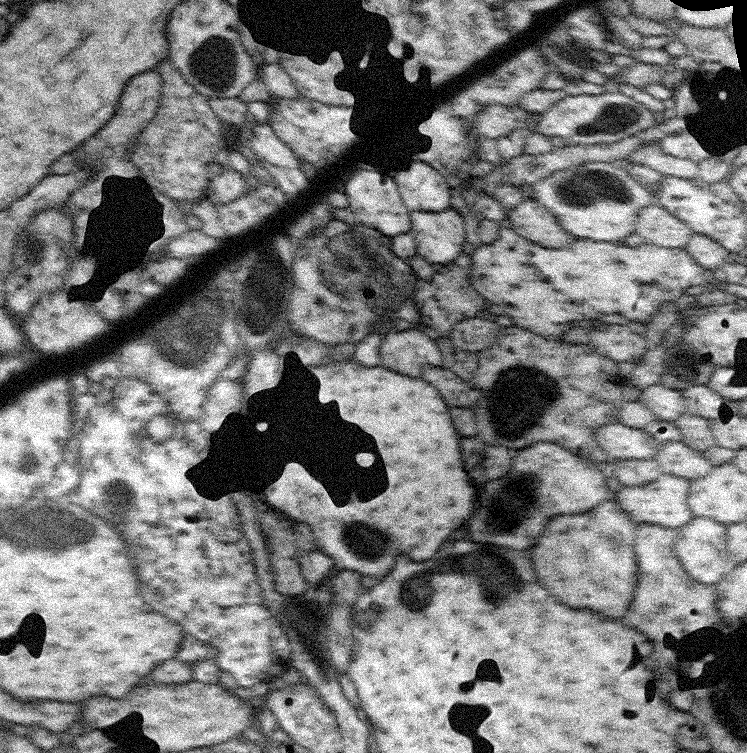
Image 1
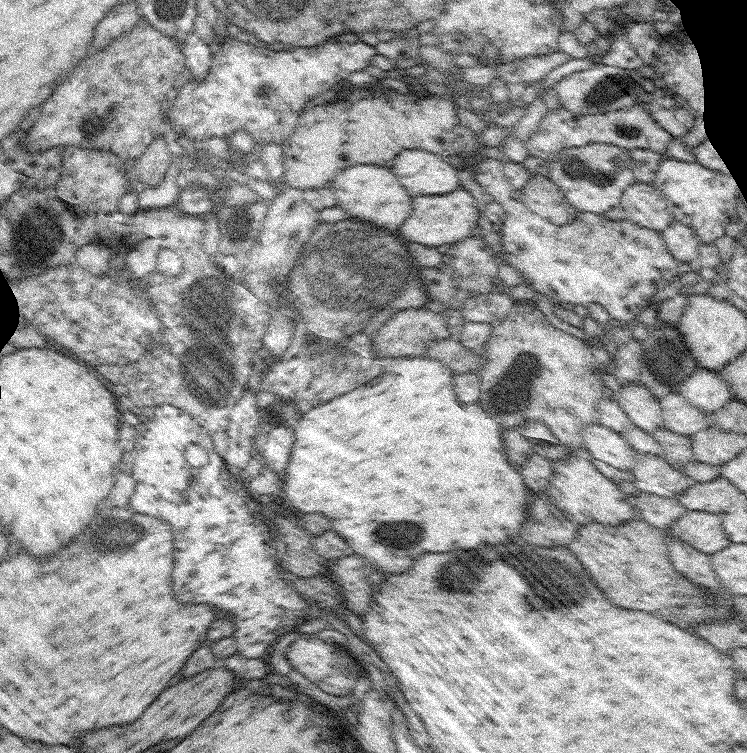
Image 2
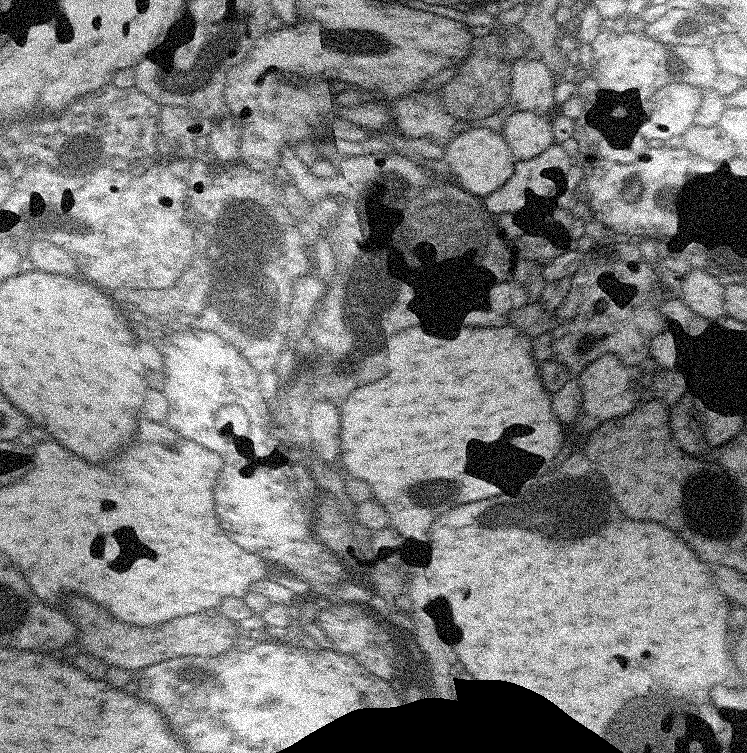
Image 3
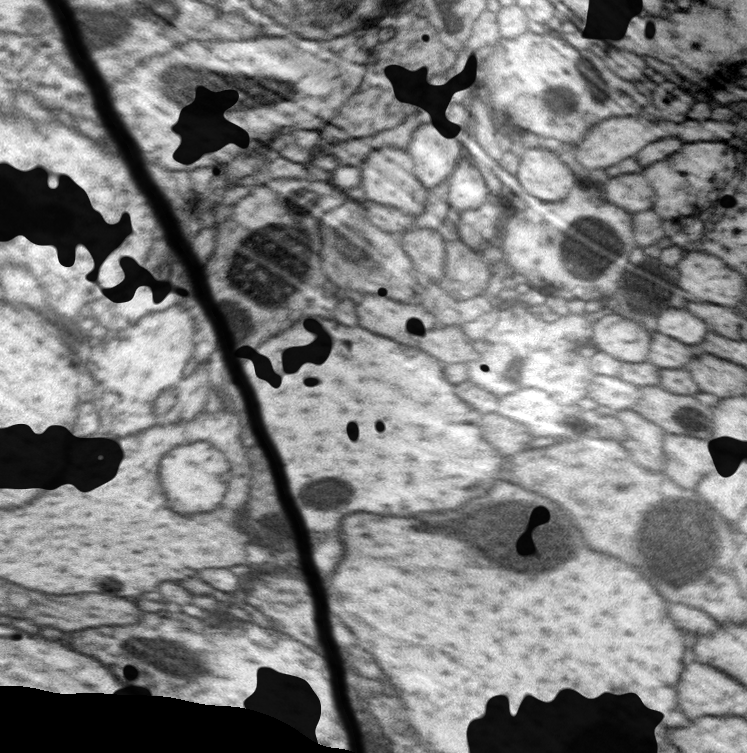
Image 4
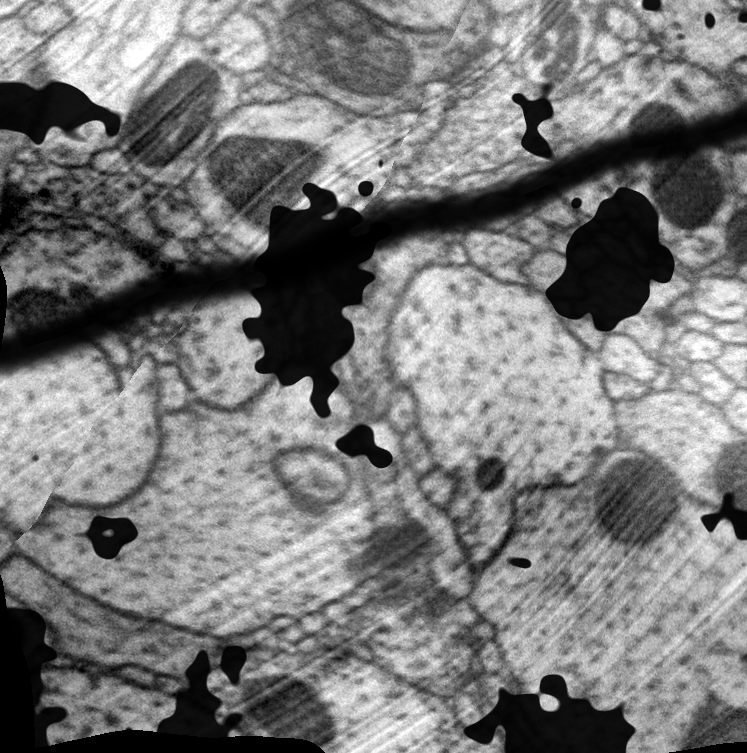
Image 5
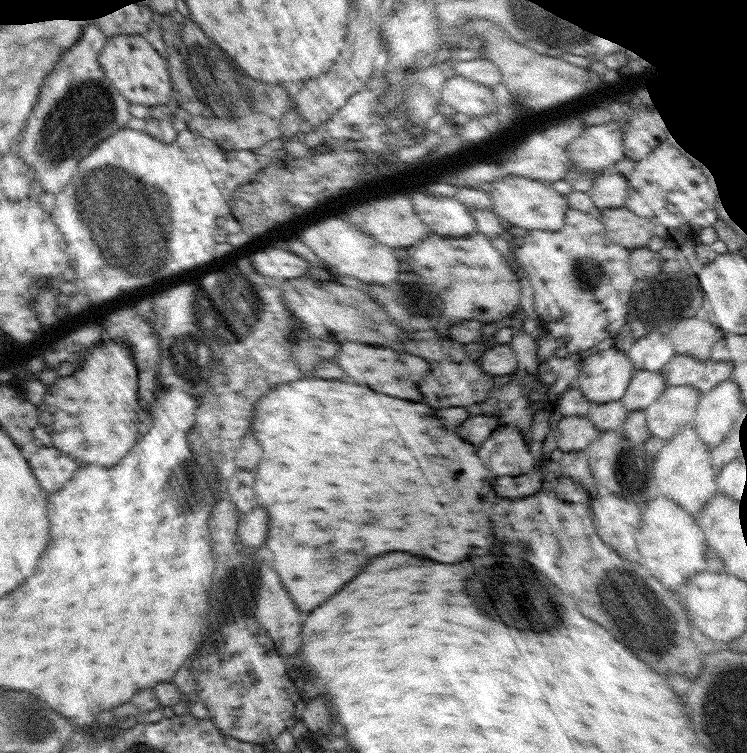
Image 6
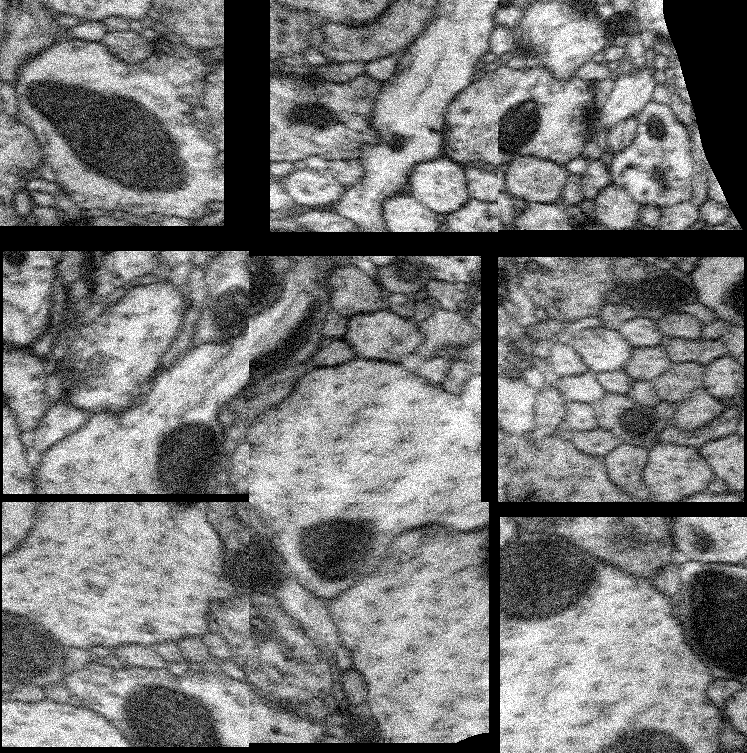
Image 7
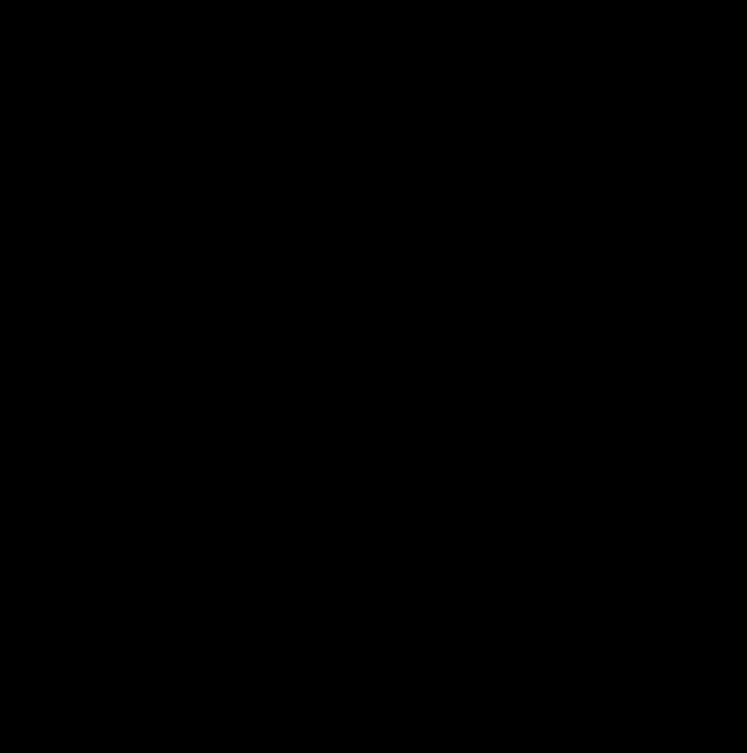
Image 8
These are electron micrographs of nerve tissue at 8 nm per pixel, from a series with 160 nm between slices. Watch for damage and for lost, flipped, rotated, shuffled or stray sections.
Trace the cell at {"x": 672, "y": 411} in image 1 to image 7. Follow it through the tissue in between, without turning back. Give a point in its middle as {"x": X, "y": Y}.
{"x": 603, "y": 349}

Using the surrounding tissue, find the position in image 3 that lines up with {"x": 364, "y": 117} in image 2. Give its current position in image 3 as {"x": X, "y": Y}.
{"x": 493, "y": 76}

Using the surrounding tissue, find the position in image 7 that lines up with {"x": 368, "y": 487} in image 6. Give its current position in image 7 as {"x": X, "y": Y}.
{"x": 348, "y": 483}

